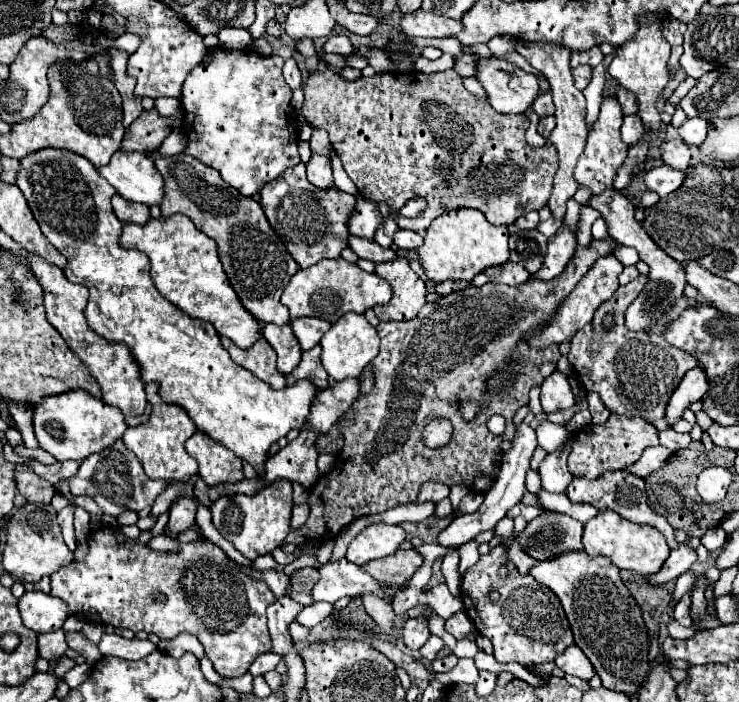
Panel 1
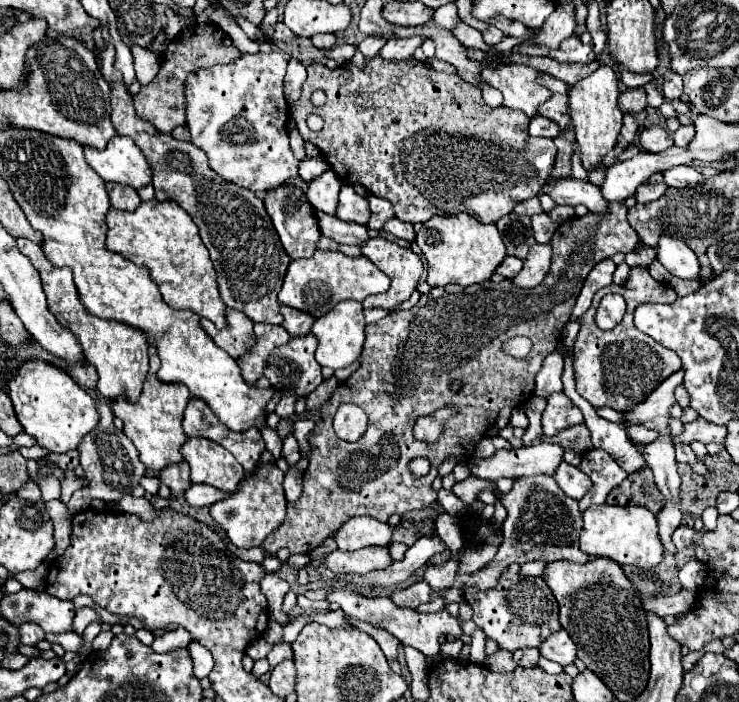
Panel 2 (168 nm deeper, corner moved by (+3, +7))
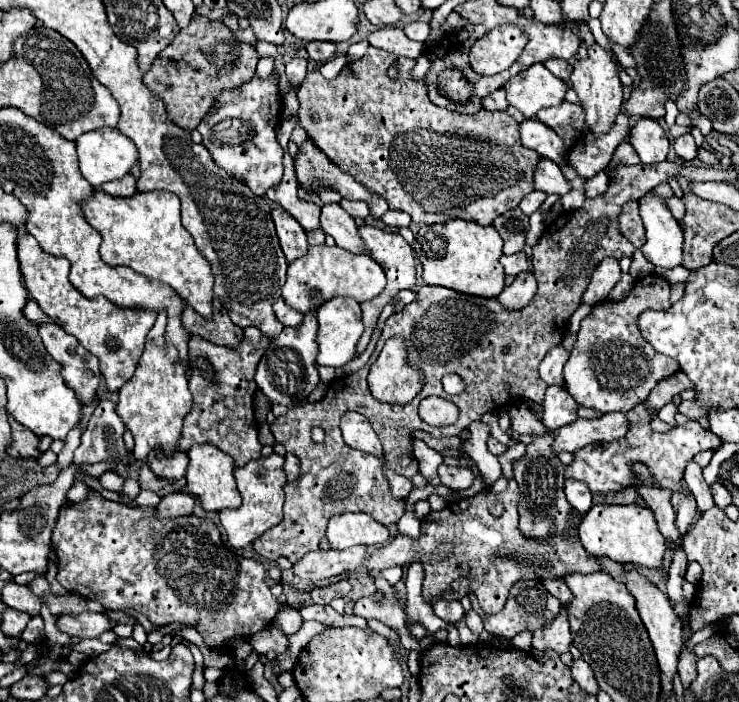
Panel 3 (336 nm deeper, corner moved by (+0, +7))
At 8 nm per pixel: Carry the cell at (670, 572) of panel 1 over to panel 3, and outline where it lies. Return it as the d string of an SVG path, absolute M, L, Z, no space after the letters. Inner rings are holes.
M673 493L671 503L673 503L675 511L677 511L677 519L675 519L677 531L679 531L679 535L683 537L683 535L691 529L691 525L693 525L693 521L695 521L697 505L695 505L693 497L689 497L689 495L679 495L679 493Z

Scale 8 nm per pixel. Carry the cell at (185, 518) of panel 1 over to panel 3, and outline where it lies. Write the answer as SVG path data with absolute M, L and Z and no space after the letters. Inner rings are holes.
M179 451L171 459L157 459L153 453L149 455L149 467L157 477L163 477L167 481L177 481L185 477L185 469L189 465L187 453Z

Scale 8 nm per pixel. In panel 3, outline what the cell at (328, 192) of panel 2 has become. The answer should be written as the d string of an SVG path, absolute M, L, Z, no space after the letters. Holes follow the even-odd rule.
M327 203L321 207L321 227L341 249L351 253L367 253L363 241L357 235L355 219L349 217L349 213L345 213L339 203Z

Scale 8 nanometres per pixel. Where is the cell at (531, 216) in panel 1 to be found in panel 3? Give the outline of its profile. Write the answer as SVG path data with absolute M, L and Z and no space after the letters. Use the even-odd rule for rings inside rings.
M533 191L533 193L525 195L525 199L521 201L519 207L521 207L527 215L531 215L533 211L541 209L541 205L545 203L545 199L547 199L547 193L543 193L543 191Z

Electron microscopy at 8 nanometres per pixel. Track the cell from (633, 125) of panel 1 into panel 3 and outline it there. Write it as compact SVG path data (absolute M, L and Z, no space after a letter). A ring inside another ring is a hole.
M619 113L609 133L601 137L587 133L569 149L569 165L575 167L581 177L591 179L595 173L607 169L617 145L629 137L629 129L629 115Z

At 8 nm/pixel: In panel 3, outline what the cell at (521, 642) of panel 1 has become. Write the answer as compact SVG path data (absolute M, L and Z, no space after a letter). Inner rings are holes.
M521 579L517 581L517 585L513 585L513 589L509 591L509 599L505 603L505 607L501 609L501 613L495 615L487 615L483 613L479 601L475 595L469 595L471 603L473 603L473 611L479 613L479 617L483 619L485 631L489 631L493 637L511 641L515 635L519 635L521 631L535 631L541 625L549 625L549 621L553 621L553 617L557 617L557 613L561 611L561 605L557 605L557 597L553 597L541 581L533 581L533 579Z

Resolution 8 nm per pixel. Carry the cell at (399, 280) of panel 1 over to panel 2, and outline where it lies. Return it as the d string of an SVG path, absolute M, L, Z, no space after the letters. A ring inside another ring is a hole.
M370 237L360 249L362 249L362 255L368 257L368 259L370 259L380 271L384 271L384 273L390 277L390 281L392 281L392 283L390 283L390 289L388 289L386 293L366 297L366 299L362 301L364 309L368 309L368 307L388 307L388 309L390 309L390 307L398 307L400 303L404 303L404 301L412 295L412 291L416 289L418 279L420 279L420 275L422 275L422 271L424 271L420 257L418 257L416 253L412 253L412 249L400 247L400 245L384 239L384 237Z

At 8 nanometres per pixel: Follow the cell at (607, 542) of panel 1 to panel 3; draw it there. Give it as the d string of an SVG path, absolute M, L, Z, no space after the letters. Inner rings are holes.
M593 505L579 525L579 541L589 555L609 557L637 567L661 567L667 549L657 521L649 507L641 505Z

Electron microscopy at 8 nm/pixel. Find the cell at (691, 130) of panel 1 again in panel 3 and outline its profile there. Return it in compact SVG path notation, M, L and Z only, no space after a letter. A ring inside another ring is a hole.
M685 133L681 137L677 137L673 141L673 149L677 151L677 155L683 159L683 161L691 161L697 157L697 145L695 145L695 139L691 133Z

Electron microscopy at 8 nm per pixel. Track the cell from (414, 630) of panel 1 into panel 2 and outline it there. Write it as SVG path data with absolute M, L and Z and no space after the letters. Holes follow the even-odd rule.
M334 589L328 597L328 601L338 603L340 609L346 615L364 619L376 627L384 627L388 629L394 637L400 639L402 645L410 645L414 649L418 649L420 653L424 653L426 657L434 657L438 655L438 637L440 635L454 635L460 637L462 629L458 625L458 621L448 613L448 611L438 611L438 613L416 613L414 609L396 609L396 605L388 599L388 597L366 597L362 593L356 591L346 591L346 589Z

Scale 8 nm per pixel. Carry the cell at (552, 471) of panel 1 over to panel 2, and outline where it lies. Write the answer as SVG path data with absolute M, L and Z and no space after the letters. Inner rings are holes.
M552 393L542 413L542 433L552 437L560 429L576 425L576 423L584 423L582 411L564 393Z

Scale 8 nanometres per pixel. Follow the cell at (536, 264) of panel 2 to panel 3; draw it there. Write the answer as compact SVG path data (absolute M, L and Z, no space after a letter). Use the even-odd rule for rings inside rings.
M523 271L515 277L515 281L501 291L497 297L507 309L523 309L537 291L537 279L533 271Z

